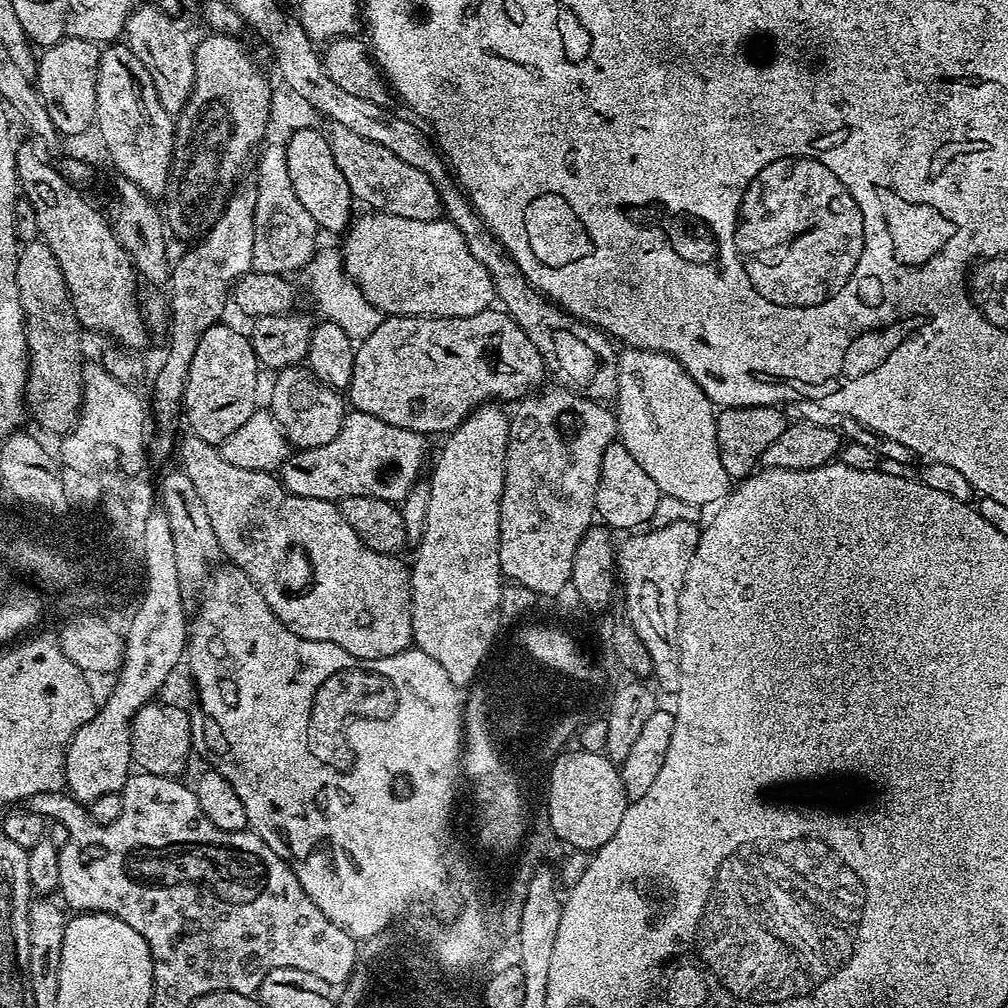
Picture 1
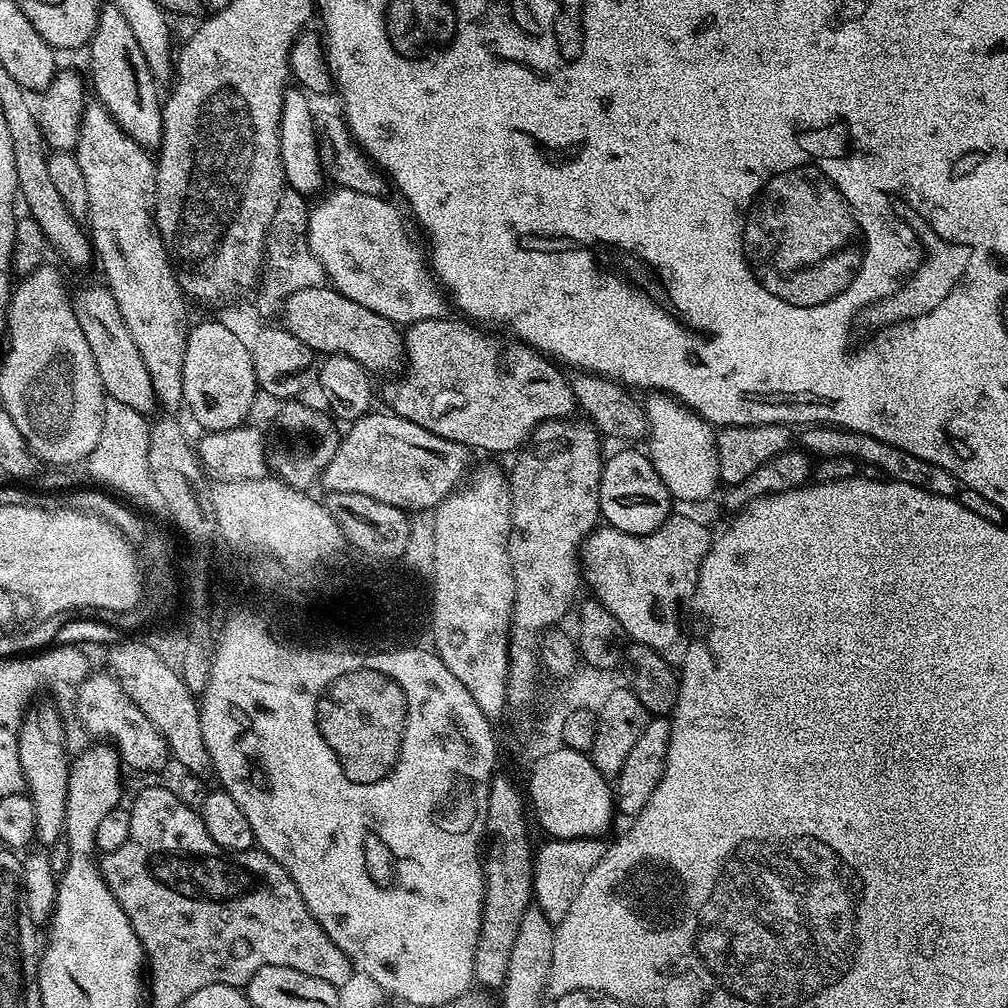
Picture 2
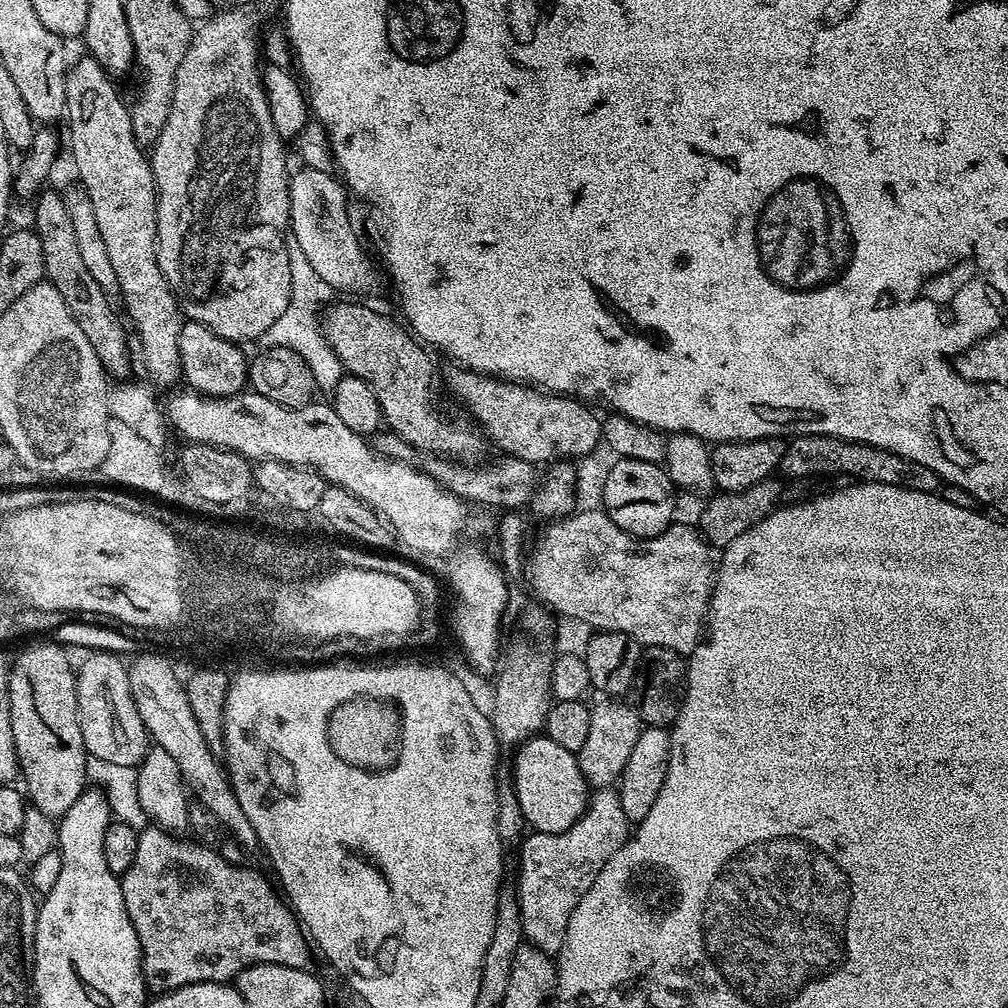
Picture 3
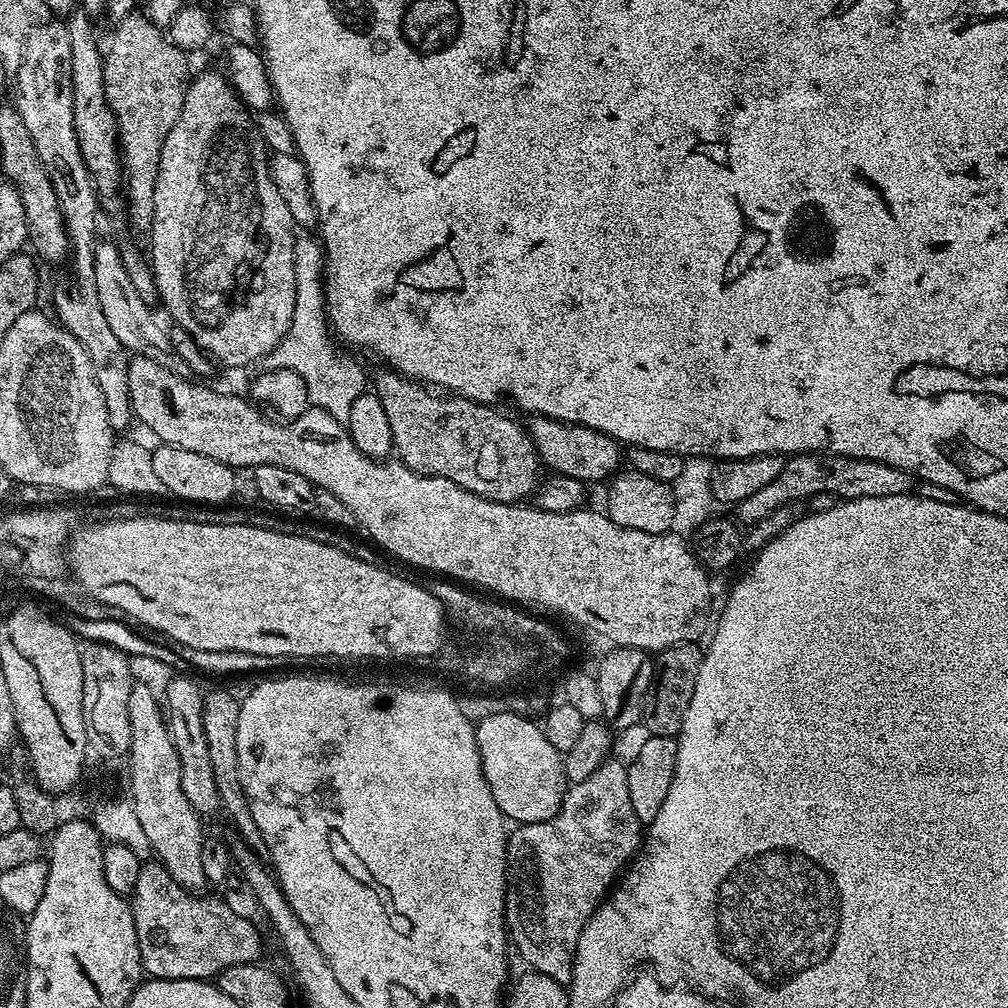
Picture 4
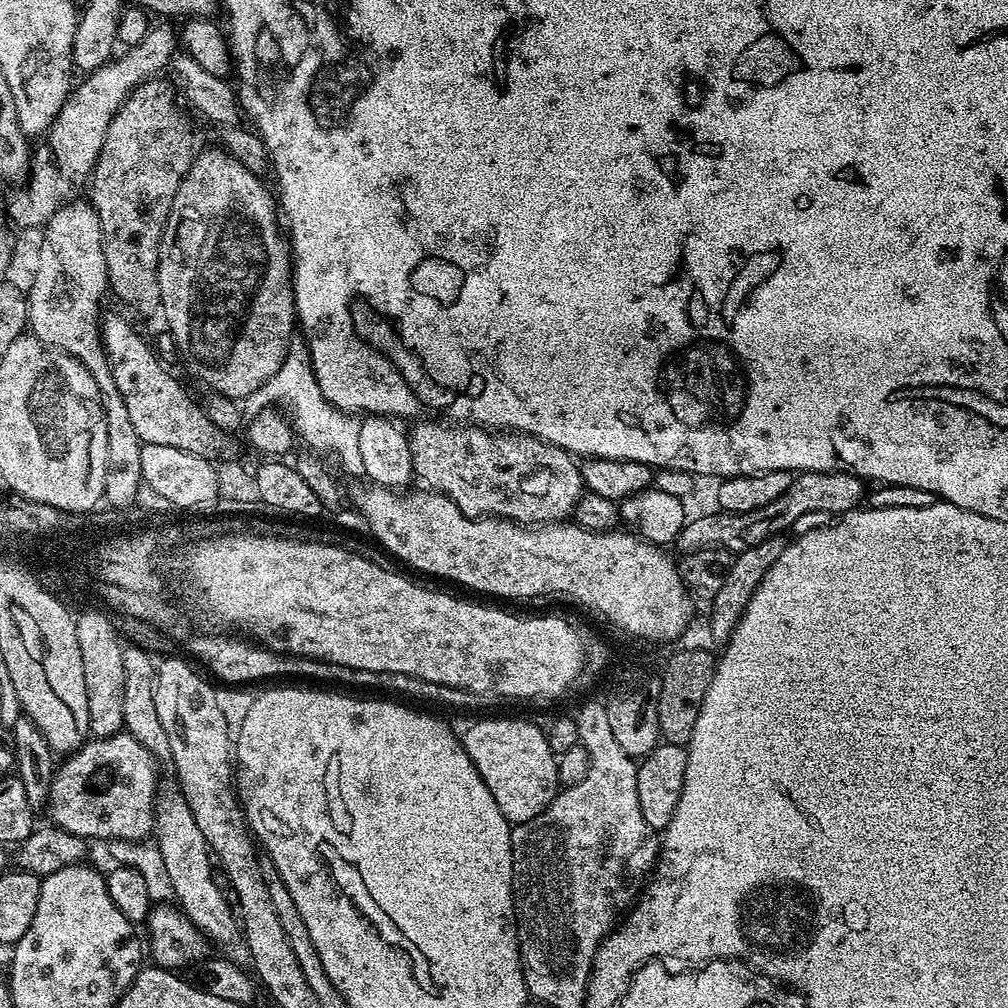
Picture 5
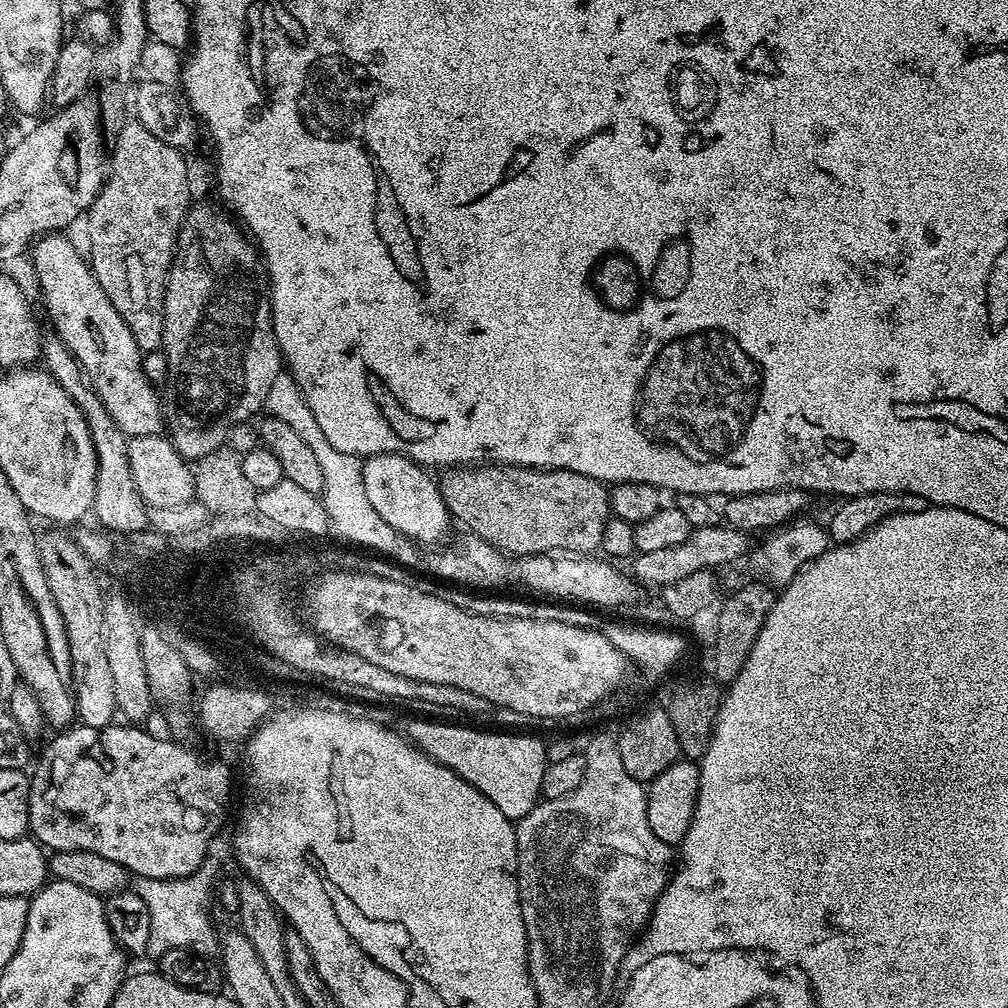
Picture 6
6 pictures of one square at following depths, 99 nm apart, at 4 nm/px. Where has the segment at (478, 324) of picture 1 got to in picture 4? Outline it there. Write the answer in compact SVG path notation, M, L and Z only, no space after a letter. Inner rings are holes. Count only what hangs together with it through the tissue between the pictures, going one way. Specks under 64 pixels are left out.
M533 415L529 420L532 421L526 424L528 437L534 442L536 454L545 469L562 476L578 478L585 485L592 486L595 480L607 481L621 467L622 448L611 436L581 424L563 424L549 416Z

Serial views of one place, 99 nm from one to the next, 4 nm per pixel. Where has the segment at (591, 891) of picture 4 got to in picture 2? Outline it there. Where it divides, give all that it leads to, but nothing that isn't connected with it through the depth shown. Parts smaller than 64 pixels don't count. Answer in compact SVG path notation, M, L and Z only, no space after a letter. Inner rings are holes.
M587 836L573 840L545 839L545 844L535 849L532 857L532 894L535 907L548 920L559 922L566 918L566 910L570 910L570 902L578 898L578 890L582 882L586 882L586 874L598 866L606 847L603 839Z

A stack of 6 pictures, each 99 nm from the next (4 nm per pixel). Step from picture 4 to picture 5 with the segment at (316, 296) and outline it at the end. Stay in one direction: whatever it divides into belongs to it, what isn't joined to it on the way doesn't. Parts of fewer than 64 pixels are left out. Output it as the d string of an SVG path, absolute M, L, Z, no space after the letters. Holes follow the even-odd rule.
M296 342L289 347L280 369L254 395L247 397L246 404L252 407L253 413L279 409L288 423L292 425L293 433L299 439L301 436L309 444L307 446L309 449L320 454L333 452L346 467L354 468L354 470L360 468L360 455L358 454L360 420L326 402L326 398L318 390L312 363L308 357L308 349L303 343Z

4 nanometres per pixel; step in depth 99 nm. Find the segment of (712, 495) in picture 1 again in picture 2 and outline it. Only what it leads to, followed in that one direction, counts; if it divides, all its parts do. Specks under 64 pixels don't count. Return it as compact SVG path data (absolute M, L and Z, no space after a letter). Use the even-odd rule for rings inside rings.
M649 396L652 397L643 401L644 412L648 415L646 440L649 440L649 444L646 455L652 459L654 470L658 470L669 494L677 501L706 499L715 490L716 484L721 483L713 425L680 403L675 396Z

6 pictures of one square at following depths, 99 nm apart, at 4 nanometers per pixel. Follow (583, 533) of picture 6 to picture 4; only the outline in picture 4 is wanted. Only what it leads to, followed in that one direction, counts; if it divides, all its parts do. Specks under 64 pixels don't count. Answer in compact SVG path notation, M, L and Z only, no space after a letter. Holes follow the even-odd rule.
M399 371L396 372L382 373L376 380L374 391L382 402L382 410L386 410L386 418L390 418L392 446L400 463L420 476L441 476L499 504L524 502L527 501L524 500L527 496L529 499L535 493L542 465L534 442L528 437L527 429L522 424L515 424L510 417L496 412L500 410L495 407L477 404L475 400L468 400L464 396L435 396L432 393L435 391L421 386Z

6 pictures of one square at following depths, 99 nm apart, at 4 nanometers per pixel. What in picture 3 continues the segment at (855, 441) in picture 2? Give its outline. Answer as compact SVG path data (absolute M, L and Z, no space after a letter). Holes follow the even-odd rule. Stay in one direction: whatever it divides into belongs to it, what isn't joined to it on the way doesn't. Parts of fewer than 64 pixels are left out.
M793 436L784 445L784 457L780 463L782 472L788 478L808 480L821 472L824 476L852 476L853 481L866 484L885 484L886 486L902 486L906 490L939 493L942 481L930 466L922 466L919 462L910 462L910 458L902 458L893 452L882 450L869 444L855 444L849 440L839 440L833 436Z

